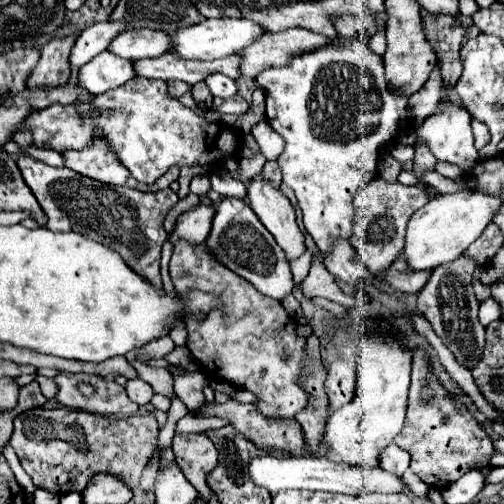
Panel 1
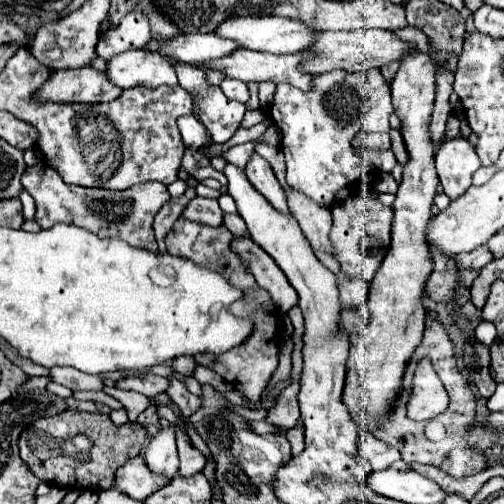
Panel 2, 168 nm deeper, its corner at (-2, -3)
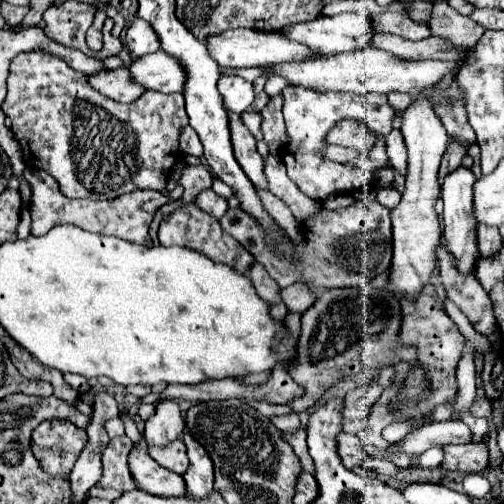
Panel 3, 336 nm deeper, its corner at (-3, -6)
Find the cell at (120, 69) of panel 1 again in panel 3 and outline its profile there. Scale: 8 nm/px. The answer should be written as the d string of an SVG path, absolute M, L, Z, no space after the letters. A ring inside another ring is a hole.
M157 51L133 61L129 71L145 89L161 93L183 93L187 81L187 71L181 61L165 51Z

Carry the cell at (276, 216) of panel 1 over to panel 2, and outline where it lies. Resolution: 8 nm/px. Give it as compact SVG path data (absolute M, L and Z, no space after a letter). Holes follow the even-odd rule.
M258 154L248 162L246 166L246 176L250 180L250 184L270 202L272 208L276 208L282 214L290 214L288 210L288 200L286 200L286 192L280 186L280 182L276 180L270 164L260 158Z

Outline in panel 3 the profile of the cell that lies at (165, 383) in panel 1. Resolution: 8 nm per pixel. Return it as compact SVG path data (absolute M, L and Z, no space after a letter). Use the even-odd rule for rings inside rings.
M177 439L175 443L171 443L166 447L149 445L149 455L165 469L183 475L189 467L189 459L187 459L187 451L181 439Z

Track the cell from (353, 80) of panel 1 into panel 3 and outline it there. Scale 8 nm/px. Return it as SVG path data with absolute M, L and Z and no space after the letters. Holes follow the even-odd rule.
M285 87L283 89L283 117L287 125L287 133L291 141L287 149L293 153L285 153L283 162L287 167L287 175L293 179L293 183L311 199L323 201L333 193L353 193L361 187L369 186L373 182L374 173L363 171L351 165L325 161L319 155L319 149L325 145L323 135L339 119L357 119L365 123L369 129L375 129L375 133L389 135L391 133L391 121L395 117L395 109L387 103L387 95L355 95L355 93L341 93L341 91L313 91L305 87Z

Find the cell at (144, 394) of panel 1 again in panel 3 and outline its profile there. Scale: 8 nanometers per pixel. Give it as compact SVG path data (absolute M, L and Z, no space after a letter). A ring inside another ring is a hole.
M141 439L139 445L133 447L129 455L129 467L135 483L139 483L139 489L151 493L151 495L163 495L163 497L181 497L185 495L185 481L181 475L167 471L165 467L159 467L149 455L147 455L147 443Z

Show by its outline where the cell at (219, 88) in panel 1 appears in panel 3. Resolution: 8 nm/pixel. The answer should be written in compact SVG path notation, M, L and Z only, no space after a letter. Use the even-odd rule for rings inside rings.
M223 75L217 81L217 89L229 111L243 113L253 103L253 85L237 75Z

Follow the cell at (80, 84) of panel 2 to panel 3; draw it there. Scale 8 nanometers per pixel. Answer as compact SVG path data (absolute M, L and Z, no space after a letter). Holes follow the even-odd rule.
M127 69L91 75L89 83L93 89L97 89L99 93L103 93L109 99L119 101L119 103L133 103L145 93L145 87L139 85L137 81L133 81L133 77Z

